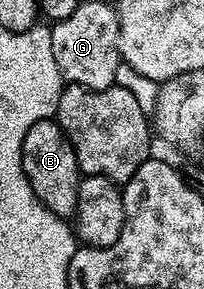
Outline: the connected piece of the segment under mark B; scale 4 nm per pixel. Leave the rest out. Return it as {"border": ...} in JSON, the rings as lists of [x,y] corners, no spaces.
{"border":[[[54,119],[33,122],[33,126],[29,126],[29,134],[25,134],[25,142],[21,146],[21,162],[29,178],[29,186],[33,186],[43,205],[58,216],[74,217],[81,179],[79,163],[77,154],[73,154],[73,146]]]}

